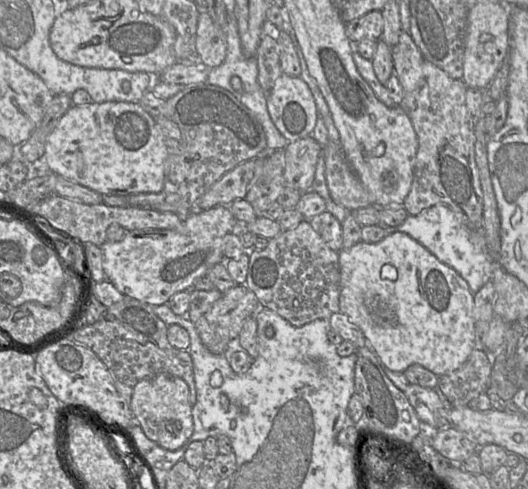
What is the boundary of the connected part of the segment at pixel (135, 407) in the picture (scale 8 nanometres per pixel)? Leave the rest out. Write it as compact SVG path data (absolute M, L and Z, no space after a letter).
M157 374L136 383L130 407L144 434L169 451L181 448L194 430L190 390L184 380L168 374Z

